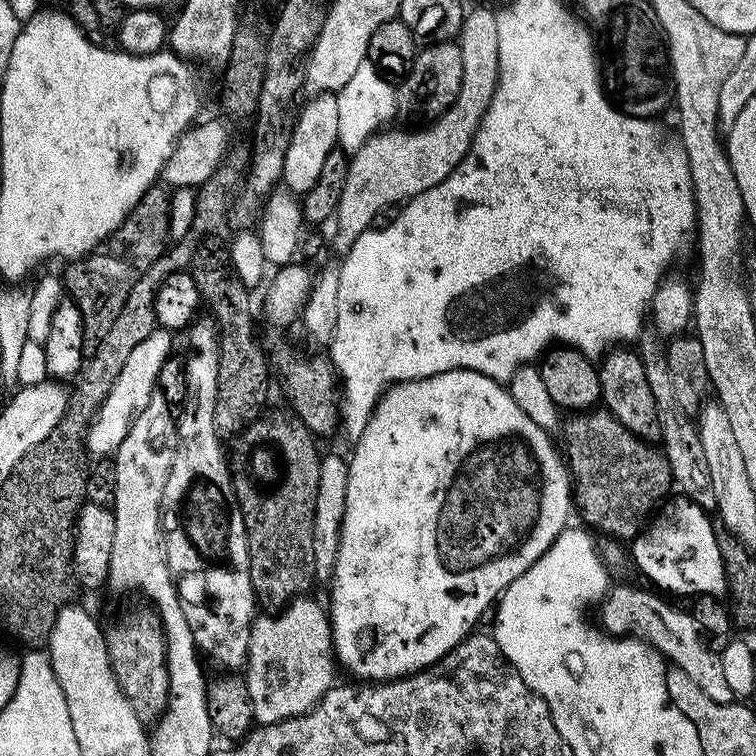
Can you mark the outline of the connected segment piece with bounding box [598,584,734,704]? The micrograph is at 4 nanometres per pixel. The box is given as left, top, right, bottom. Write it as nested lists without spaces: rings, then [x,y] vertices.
[[[620,584],[615,588],[616,585],[603,597],[599,605],[601,608],[598,624],[603,631],[616,638],[629,635],[629,633],[633,637],[643,638],[664,657],[671,667],[685,672],[702,689],[702,694],[714,698],[714,702],[733,703],[732,691],[722,675],[720,657],[704,645],[705,637],[696,624],[696,619],[692,617],[691,611],[684,609],[683,612],[682,609],[667,604],[663,600],[665,597],[655,591],[643,592],[642,589],[631,588],[628,584]]]

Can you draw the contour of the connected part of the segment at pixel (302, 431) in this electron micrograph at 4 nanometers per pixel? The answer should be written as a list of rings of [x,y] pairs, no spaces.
[[[291,411],[261,414],[251,421],[248,427],[240,433],[235,441],[236,449],[230,452],[230,471],[232,474],[232,488],[236,491],[236,501],[242,510],[242,522],[246,526],[248,535],[248,569],[252,590],[256,594],[257,605],[264,610],[279,610],[284,608],[296,596],[303,596],[309,591],[308,587],[316,580],[314,566],[314,502],[318,502],[318,470],[320,469],[321,449],[316,449],[317,437]]]

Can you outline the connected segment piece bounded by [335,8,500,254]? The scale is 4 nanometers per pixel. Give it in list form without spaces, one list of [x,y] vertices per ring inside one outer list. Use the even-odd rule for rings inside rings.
[[[476,8],[464,17],[463,27],[464,61],[462,62],[462,86],[458,90],[458,98],[440,117],[433,119],[429,128],[420,128],[417,132],[403,132],[396,128],[393,132],[381,130],[374,136],[369,136],[355,153],[351,153],[348,169],[346,170],[346,186],[342,190],[342,198],[336,207],[335,219],[340,220],[340,229],[336,232],[337,253],[343,254],[349,246],[372,227],[372,219],[378,210],[403,205],[413,196],[422,194],[438,182],[447,178],[456,167],[466,158],[472,145],[474,134],[490,106],[490,98],[498,82],[498,22],[496,12],[488,8]]]

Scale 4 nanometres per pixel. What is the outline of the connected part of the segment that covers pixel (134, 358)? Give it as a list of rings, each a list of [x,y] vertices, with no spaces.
[[[155,330],[148,338],[138,343],[138,346],[130,350],[122,371],[118,374],[108,391],[107,398],[93,417],[85,436],[85,447],[90,453],[98,456],[115,453],[122,439],[129,433],[129,426],[133,417],[149,404],[149,400],[155,393],[157,380],[165,360],[171,356],[173,333],[168,330]]]

